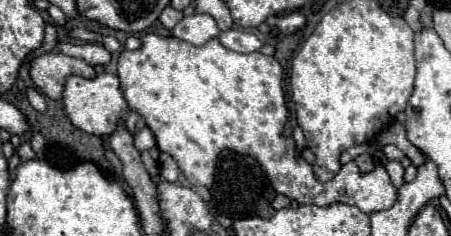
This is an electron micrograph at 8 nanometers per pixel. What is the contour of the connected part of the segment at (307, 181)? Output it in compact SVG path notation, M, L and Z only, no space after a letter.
M146 32L138 50L124 50L120 54L118 72L128 108L136 110L144 118L146 126L156 138L156 146L160 148L160 152L170 154L178 162L182 174L192 186L210 188L214 184L216 156L222 150L234 150L238 154L256 158L266 172L272 188L296 200L298 204L330 206L334 202L344 202L350 206L358 206L366 214L372 214L388 210L396 202L396 188L392 186L384 166L376 166L372 172L362 174L354 162L348 162L336 172L332 180L320 182L316 178L312 166L296 154L296 142L284 136L284 124L288 120L288 108L282 90L284 72L274 56L264 56L260 52L240 54L224 48L216 38L198 48L174 36L158 36L154 32Z

